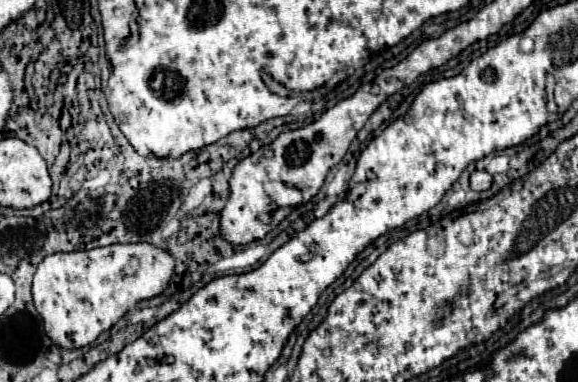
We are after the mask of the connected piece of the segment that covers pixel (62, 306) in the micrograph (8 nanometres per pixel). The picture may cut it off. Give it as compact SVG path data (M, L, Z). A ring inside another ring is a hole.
M114 243L90 251L52 253L42 259L38 271L34 273L34 283L32 283L34 307L42 315L46 335L58 347L78 349L96 341L102 331L108 331L112 325L116 325L116 321L122 319L136 303L160 295L168 287L174 275L174 267L176 267L174 257L168 251L158 249L150 243Z

